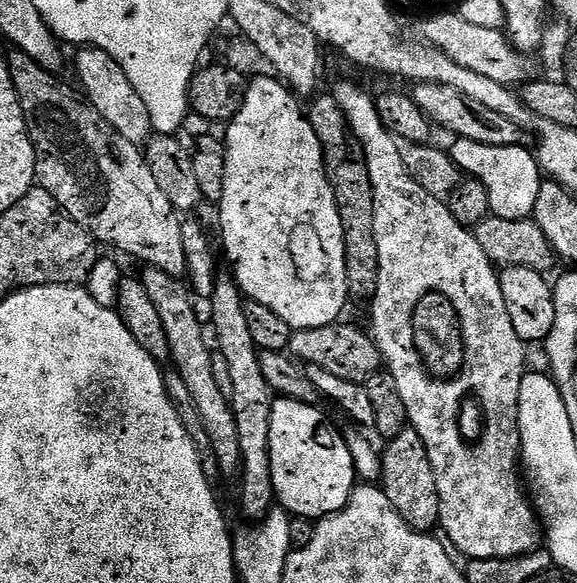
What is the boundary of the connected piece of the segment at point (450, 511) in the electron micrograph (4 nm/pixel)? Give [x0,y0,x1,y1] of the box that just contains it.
[331,80,543,560]

